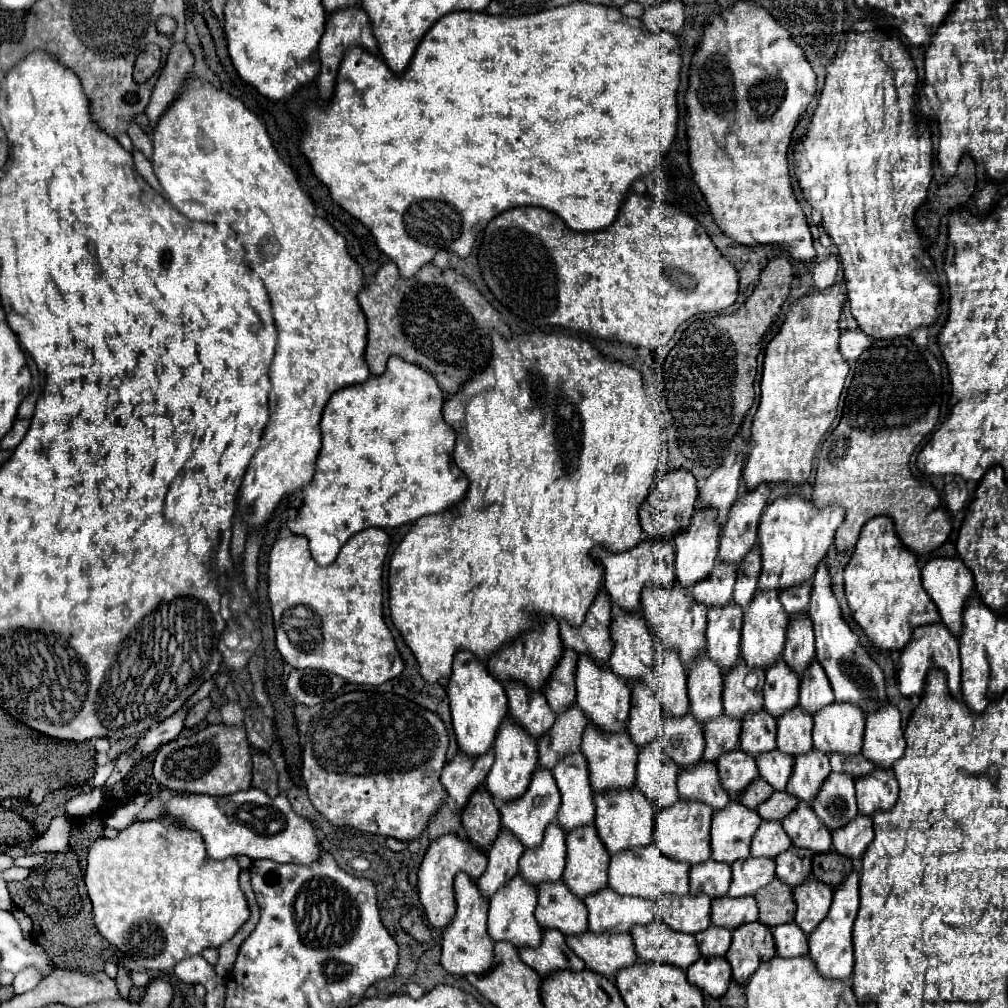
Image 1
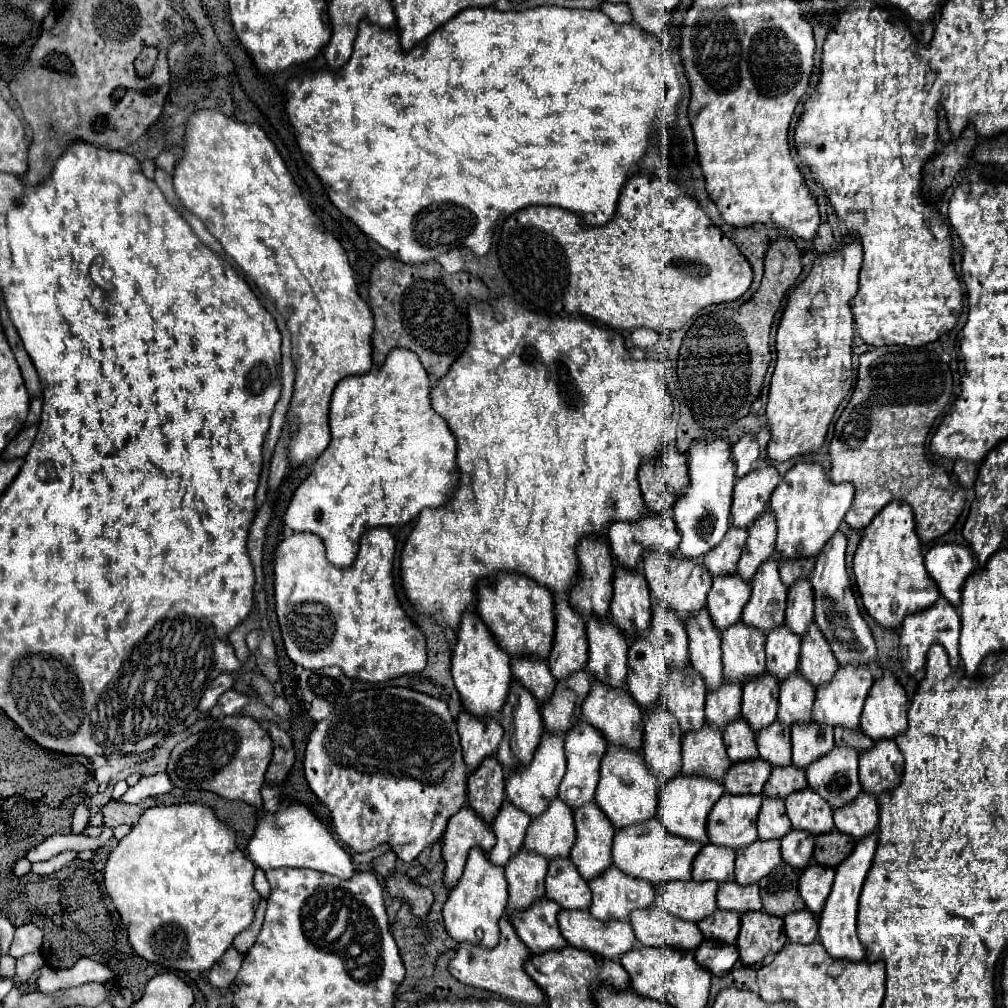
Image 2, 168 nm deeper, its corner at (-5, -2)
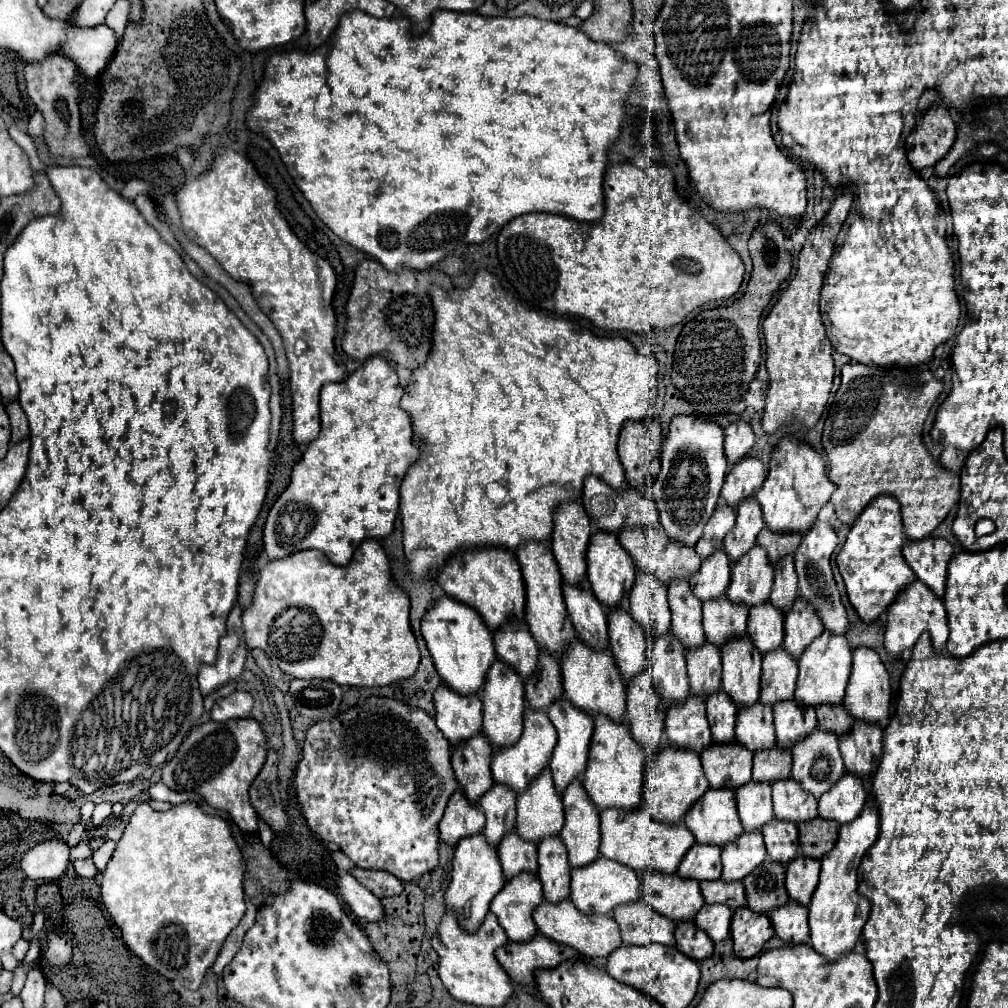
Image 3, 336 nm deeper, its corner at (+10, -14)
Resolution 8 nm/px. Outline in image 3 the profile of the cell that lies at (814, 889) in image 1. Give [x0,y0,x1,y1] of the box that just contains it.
[786,856,818,906]

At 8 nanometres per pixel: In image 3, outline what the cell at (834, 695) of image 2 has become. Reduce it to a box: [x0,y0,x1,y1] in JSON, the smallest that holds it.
[796,632,852,706]

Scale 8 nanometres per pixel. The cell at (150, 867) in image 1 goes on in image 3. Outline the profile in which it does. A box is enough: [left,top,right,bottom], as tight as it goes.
[100,802,244,990]

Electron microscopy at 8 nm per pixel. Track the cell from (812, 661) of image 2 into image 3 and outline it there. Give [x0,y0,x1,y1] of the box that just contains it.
[784,598,822,660]

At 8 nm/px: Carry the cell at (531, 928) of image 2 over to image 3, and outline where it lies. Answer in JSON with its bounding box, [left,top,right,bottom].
[490,876,544,942]

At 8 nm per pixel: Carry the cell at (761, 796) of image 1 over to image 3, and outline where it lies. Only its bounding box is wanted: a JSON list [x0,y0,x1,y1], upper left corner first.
[700,744,752,790]

